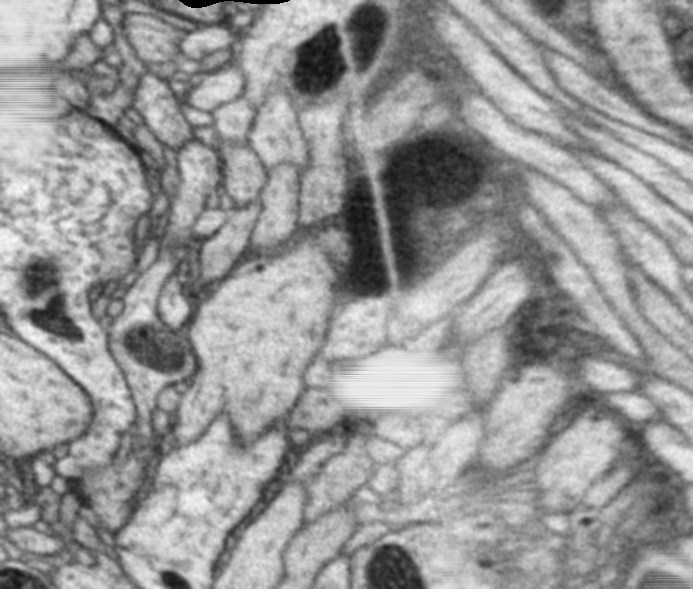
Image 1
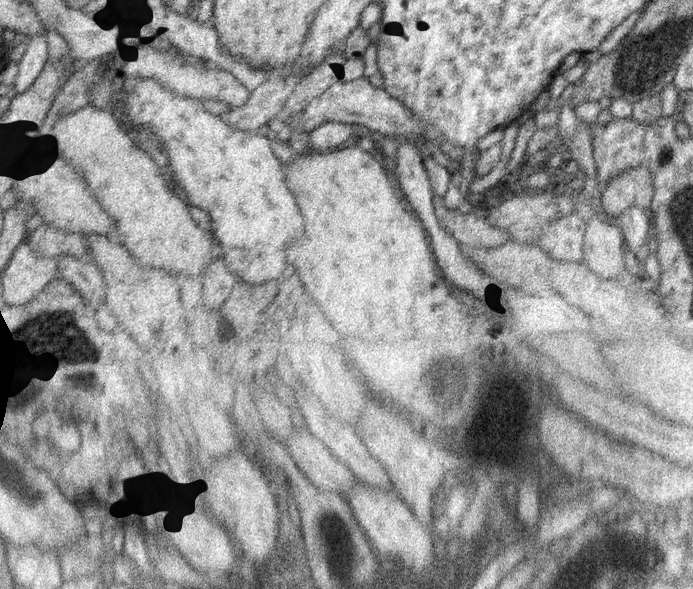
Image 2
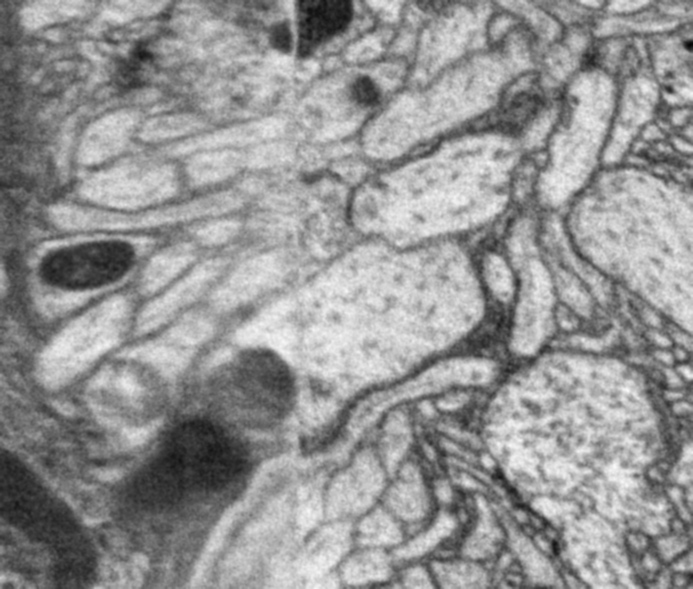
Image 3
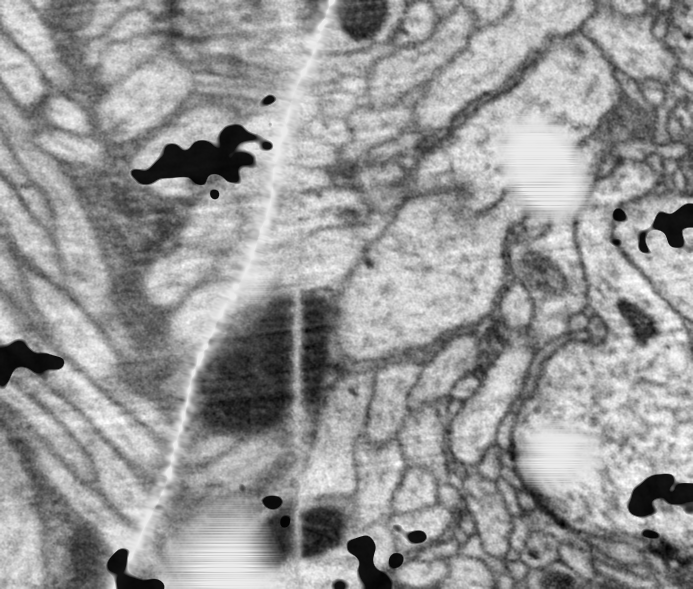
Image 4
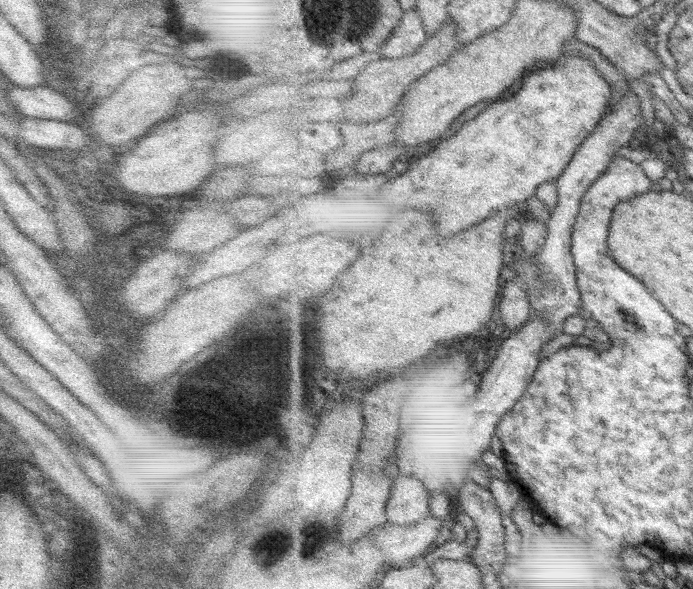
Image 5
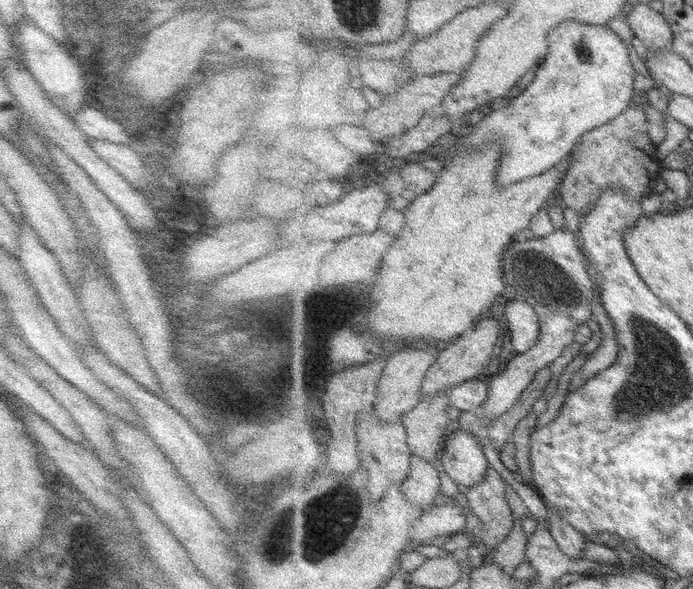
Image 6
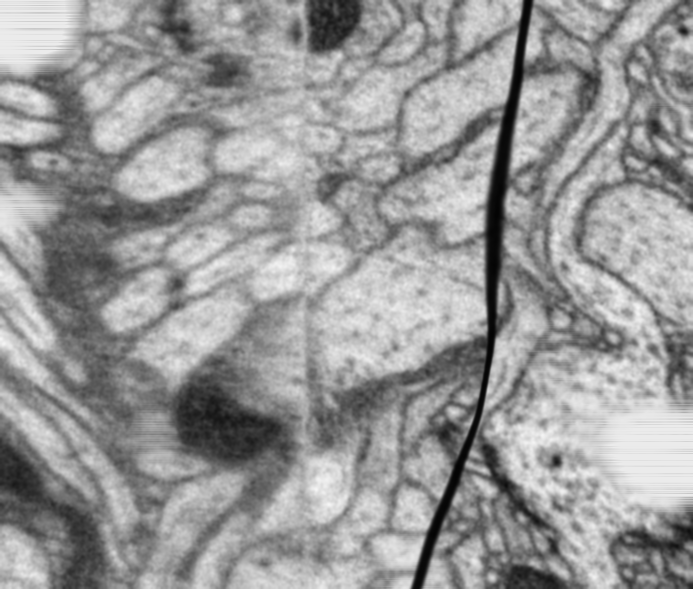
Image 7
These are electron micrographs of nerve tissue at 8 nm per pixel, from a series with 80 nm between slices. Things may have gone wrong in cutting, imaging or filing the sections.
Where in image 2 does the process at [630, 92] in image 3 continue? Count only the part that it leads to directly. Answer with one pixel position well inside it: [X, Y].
[469, 32]

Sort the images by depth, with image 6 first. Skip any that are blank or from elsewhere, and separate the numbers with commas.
6, 1, 4, 5, 7, 2, 3

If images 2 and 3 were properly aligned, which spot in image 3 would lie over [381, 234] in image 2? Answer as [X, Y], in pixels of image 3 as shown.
[401, 332]

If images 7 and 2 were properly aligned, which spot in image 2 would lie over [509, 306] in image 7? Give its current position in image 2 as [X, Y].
[349, 117]

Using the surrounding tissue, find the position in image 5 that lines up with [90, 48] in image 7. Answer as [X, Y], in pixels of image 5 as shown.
[87, 47]

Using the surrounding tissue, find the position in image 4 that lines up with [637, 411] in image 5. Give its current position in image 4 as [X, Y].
[639, 406]

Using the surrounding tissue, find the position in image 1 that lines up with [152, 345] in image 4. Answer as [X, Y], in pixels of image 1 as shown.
[524, 205]

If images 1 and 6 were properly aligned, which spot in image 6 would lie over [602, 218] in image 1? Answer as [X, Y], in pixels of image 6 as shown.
[75, 300]

